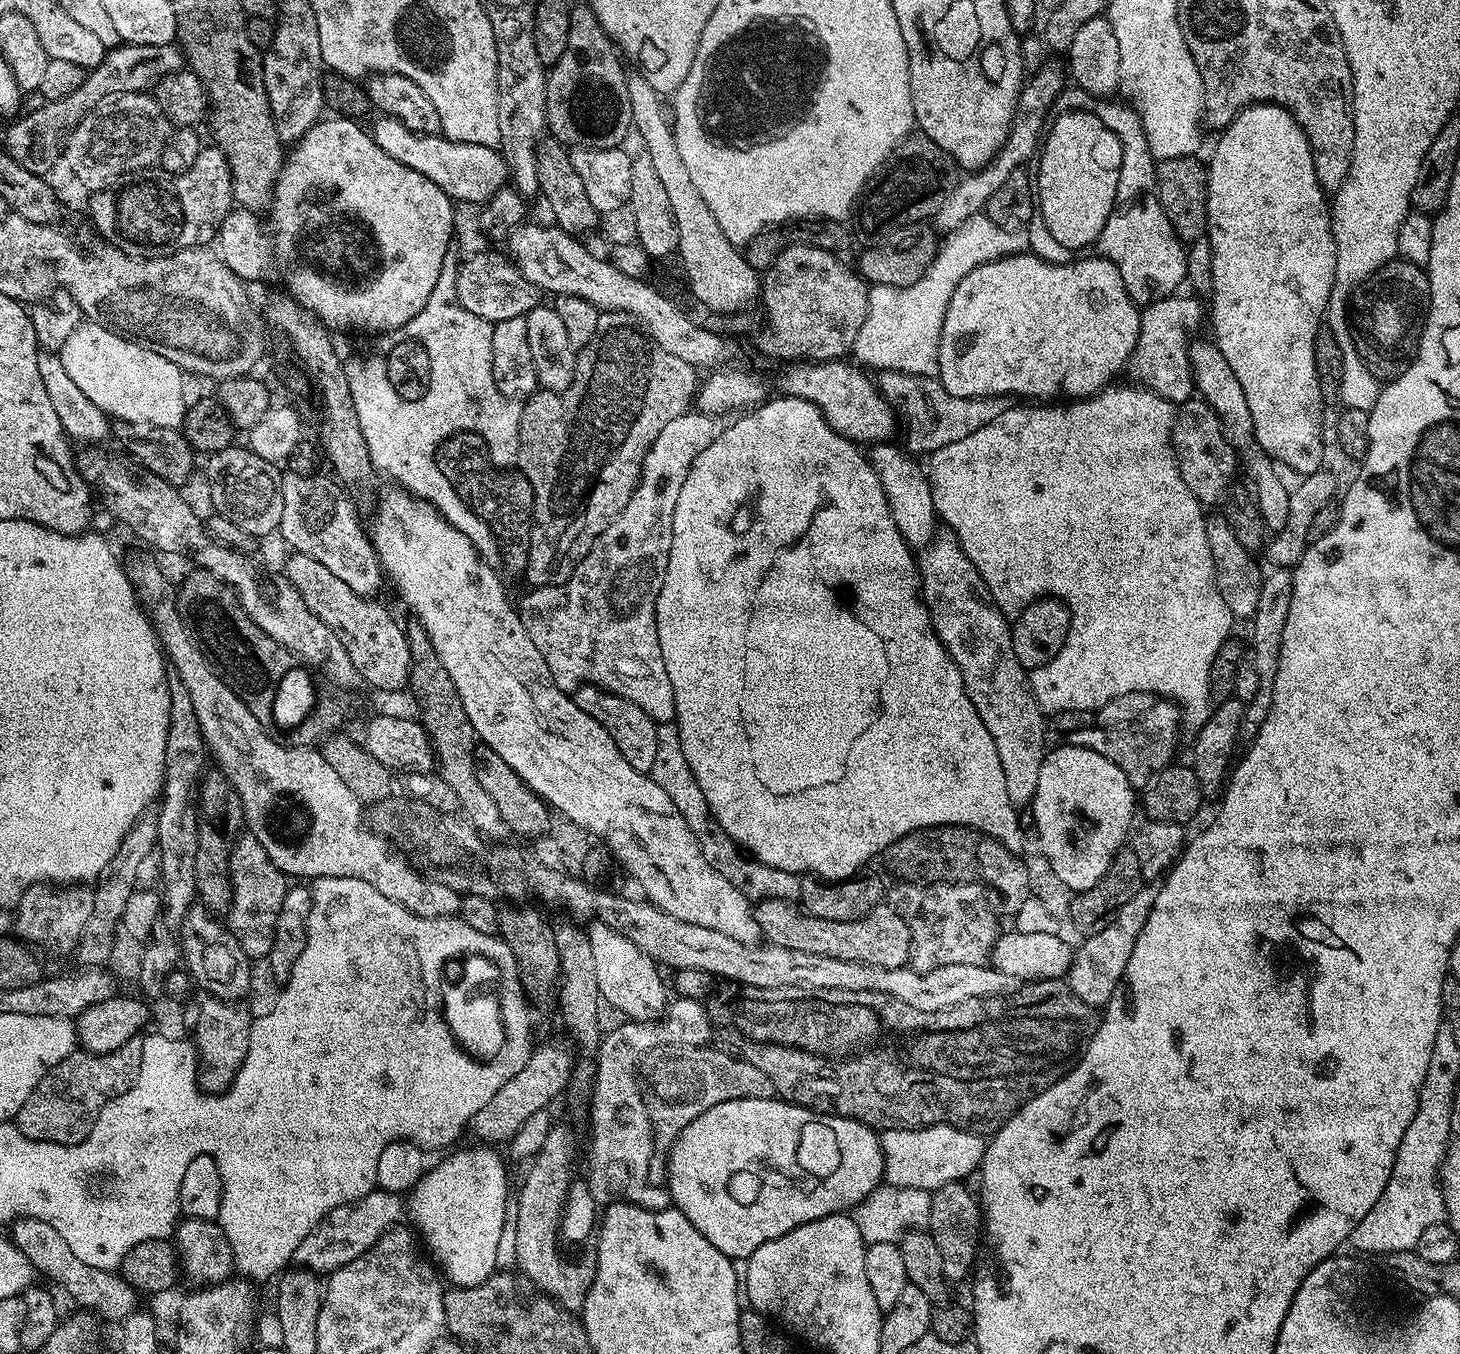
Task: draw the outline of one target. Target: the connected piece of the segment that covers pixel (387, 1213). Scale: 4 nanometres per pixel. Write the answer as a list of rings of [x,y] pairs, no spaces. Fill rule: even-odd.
[[[373,1190],[353,1204],[338,1206],[327,1212],[316,1223],[314,1230],[310,1230],[310,1234],[306,1234],[302,1242],[298,1242],[295,1263],[317,1274],[336,1272],[346,1266],[346,1262],[354,1262],[354,1258],[366,1254],[366,1250],[370,1250],[370,1246],[374,1246],[378,1238],[382,1238],[382,1234],[401,1223],[405,1212],[405,1201],[399,1195],[383,1190]]]

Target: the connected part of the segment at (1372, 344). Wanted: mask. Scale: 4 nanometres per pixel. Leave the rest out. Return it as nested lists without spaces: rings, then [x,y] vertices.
[[[1397,258],[1383,264],[1373,276],[1369,276],[1364,292],[1354,297],[1354,324],[1364,328],[1364,335],[1356,336],[1356,340],[1360,340],[1364,360],[1372,364],[1373,378],[1380,382],[1397,380],[1416,359],[1422,317],[1430,299],[1427,271],[1421,265],[1409,264],[1407,260]]]

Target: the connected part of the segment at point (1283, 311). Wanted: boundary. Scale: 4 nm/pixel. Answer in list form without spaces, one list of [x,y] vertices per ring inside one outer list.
[[[1251,104],[1235,116],[1227,128],[1219,133],[1216,149],[1212,152],[1212,161],[1207,161],[1208,169],[1208,231],[1210,250],[1213,252],[1213,280],[1210,291],[1212,298],[1212,332],[1214,343],[1222,350],[1222,358],[1230,362],[1230,370],[1242,382],[1246,402],[1250,405],[1250,418],[1254,418],[1256,441],[1267,450],[1273,461],[1285,464],[1303,478],[1321,471],[1324,464],[1324,422],[1326,423],[1326,405],[1316,396],[1315,336],[1322,327],[1322,317],[1327,313],[1328,301],[1333,299],[1332,287],[1335,280],[1334,234],[1332,233],[1332,213],[1330,200],[1324,187],[1318,182],[1314,170],[1312,147],[1308,145],[1308,135],[1285,108],[1278,104]]]

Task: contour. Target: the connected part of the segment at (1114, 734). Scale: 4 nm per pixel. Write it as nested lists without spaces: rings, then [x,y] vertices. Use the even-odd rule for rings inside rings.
[[[1163,698],[1157,699],[1155,706],[1135,724],[1124,724],[1121,728],[1102,728],[1093,726],[1081,732],[1067,733],[1066,740],[1069,744],[1086,746],[1090,750],[1098,750],[1110,762],[1114,762],[1126,774],[1132,783],[1133,789],[1142,790],[1158,770],[1167,768],[1173,763],[1176,752],[1176,743],[1180,740],[1182,729],[1182,712],[1173,701]]]

